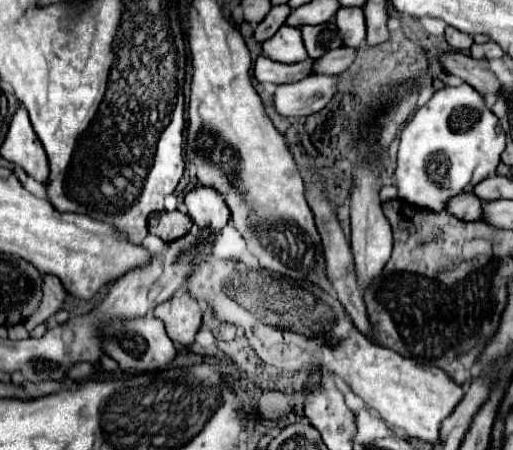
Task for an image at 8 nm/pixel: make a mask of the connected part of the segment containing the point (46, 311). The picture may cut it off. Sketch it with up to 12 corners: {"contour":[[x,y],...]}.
{"contour":[[44,274],[44,298],[24,322],[32,332],[62,308],[66,294],[56,276]]}

